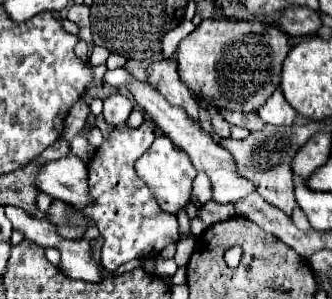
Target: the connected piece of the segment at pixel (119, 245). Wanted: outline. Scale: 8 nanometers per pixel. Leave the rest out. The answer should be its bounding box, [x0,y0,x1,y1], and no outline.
[82,119,178,271]

